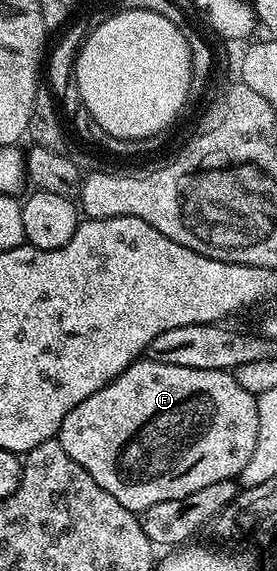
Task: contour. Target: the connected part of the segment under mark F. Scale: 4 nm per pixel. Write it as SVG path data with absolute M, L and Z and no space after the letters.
M141 358L135 364L125 370L121 376L111 380L109 384L103 384L90 398L78 402L62 418L62 424L58 433L58 439L62 450L106 490L106 494L114 494L122 506L126 506L132 512L137 514L144 512L154 502L166 502L170 498L186 498L186 494L194 494L194 490L202 490L202 486L211 486L214 482L223 480L236 480L241 470L250 462L250 454L254 454L254 446L258 442L258 406L257 397L250 394L250 390L242 390L238 386L235 375L232 372L223 372L222 370L194 370L190 366L170 366L162 362L154 362L147 358Z

